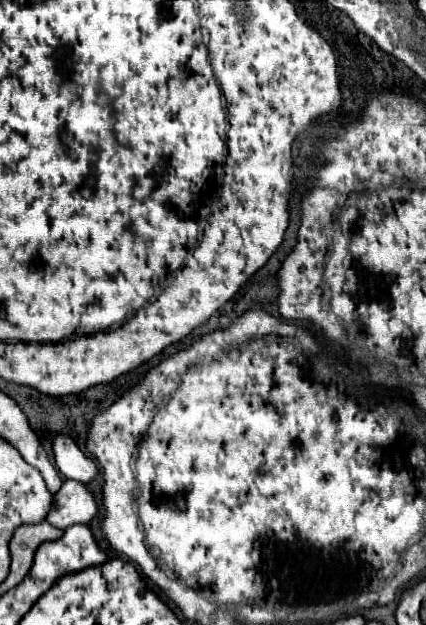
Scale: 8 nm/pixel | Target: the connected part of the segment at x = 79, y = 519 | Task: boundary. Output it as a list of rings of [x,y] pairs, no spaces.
[[[64,481],[62,489],[54,495],[54,507],[46,521],[58,529],[68,529],[76,523],[88,525],[96,515],[96,497],[82,483]]]

